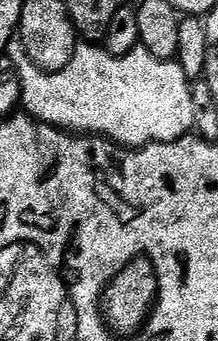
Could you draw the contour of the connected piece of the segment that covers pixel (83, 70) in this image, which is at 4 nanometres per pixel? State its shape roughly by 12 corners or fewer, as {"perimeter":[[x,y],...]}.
{"perimeter":[[77,44],[20,69],[35,120],[121,147],[177,141],[196,105],[179,60]]}

